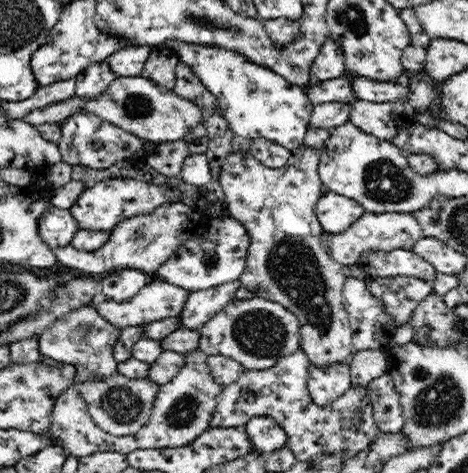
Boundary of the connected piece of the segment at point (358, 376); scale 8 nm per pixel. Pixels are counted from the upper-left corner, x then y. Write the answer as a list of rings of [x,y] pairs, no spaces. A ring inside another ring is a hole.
[[[365,350],[351,354],[351,391],[365,390],[368,385],[388,372],[389,361],[384,350]]]

